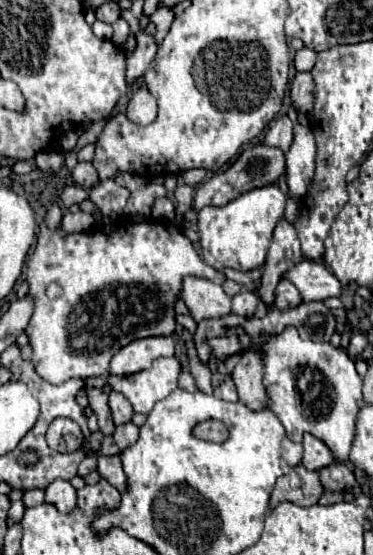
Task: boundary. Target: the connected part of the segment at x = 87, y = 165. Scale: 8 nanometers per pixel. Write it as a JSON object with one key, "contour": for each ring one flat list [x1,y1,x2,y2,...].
{"contour":[[78,162,74,168,72,168,72,178,78,186,82,186,84,190,90,190,98,184,98,174,92,166,92,162]]}

